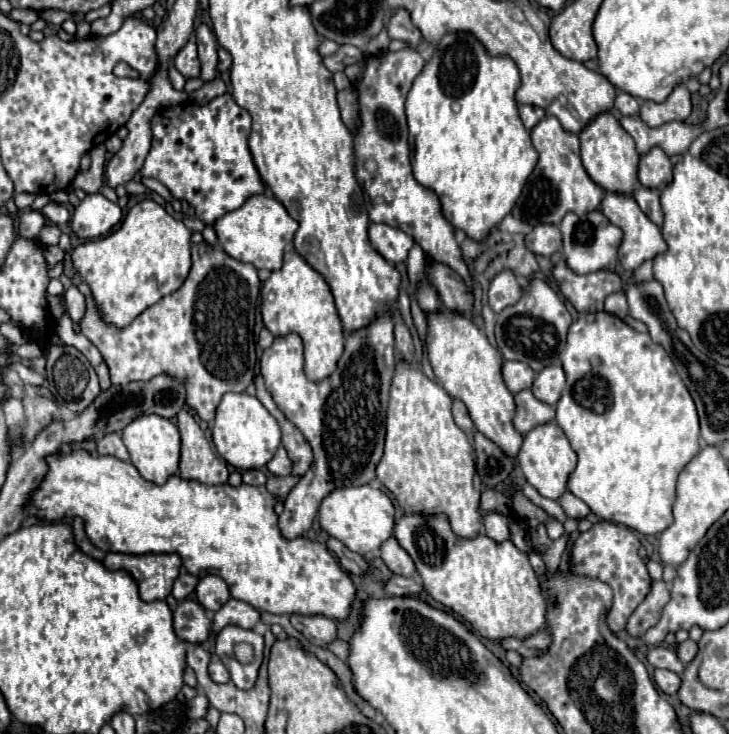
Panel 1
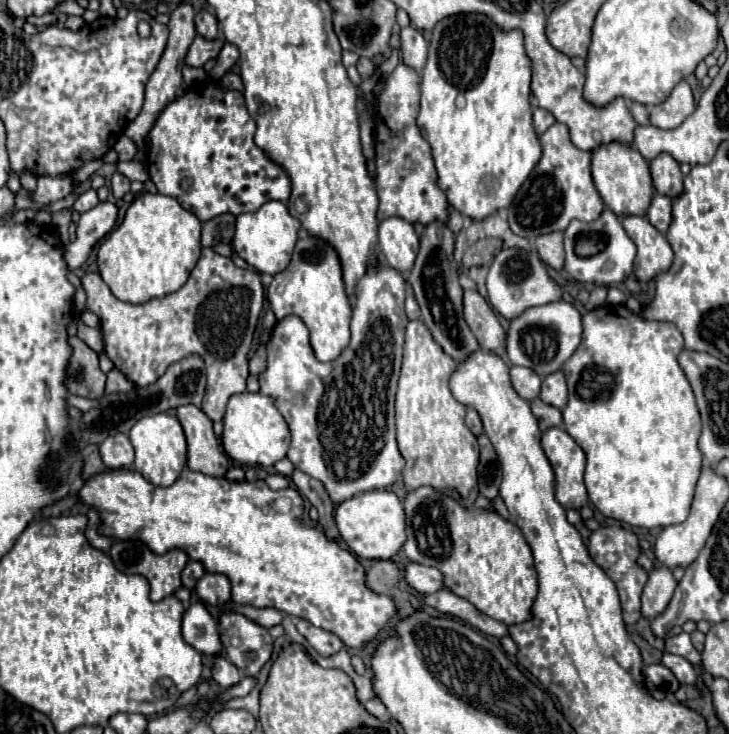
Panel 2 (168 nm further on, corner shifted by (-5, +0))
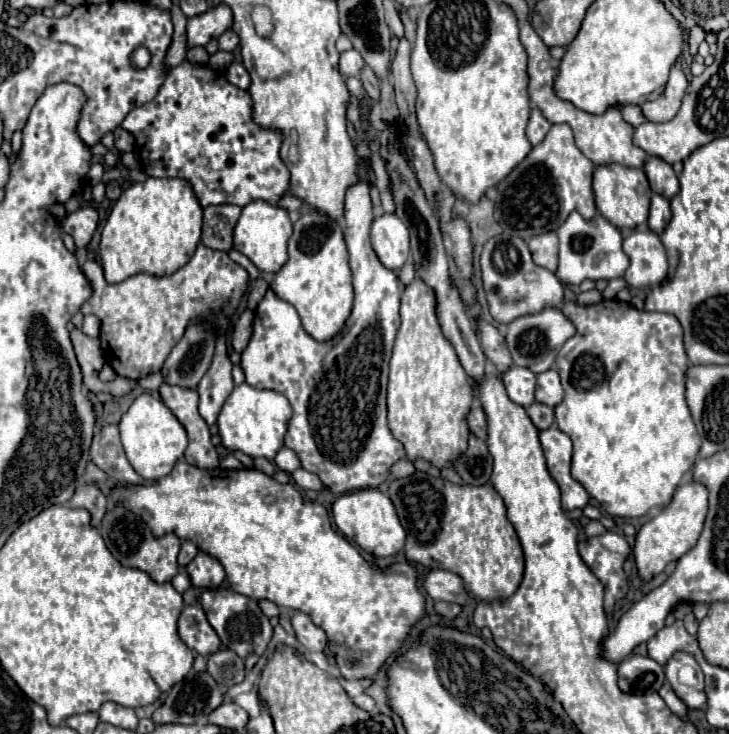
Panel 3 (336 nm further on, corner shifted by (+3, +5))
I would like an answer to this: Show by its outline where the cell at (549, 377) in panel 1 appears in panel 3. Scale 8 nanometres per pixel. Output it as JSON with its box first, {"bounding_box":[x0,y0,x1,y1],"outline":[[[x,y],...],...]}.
{"bounding_box":[536,370,564,406],"outline":[[[556,370],[542,372],[538,376],[538,386],[536,386],[536,402],[542,402],[546,406],[558,406],[564,398],[564,390],[560,384],[560,376]]]}

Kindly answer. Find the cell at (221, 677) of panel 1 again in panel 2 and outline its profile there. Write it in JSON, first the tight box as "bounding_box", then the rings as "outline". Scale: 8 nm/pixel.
{"bounding_box":[212,657,242,689],"outline":[[[216,657],[214,667],[212,667],[212,679],[214,679],[222,689],[226,689],[226,687],[236,685],[236,683],[242,679],[242,675],[240,675],[240,671],[236,669],[236,665],[232,665],[226,657]]]}

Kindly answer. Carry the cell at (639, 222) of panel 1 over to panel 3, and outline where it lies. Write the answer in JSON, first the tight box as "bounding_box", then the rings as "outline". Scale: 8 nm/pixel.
{"bounding_box":[624,228,668,288],"outline":[[[648,228],[632,230],[624,238],[624,252],[630,258],[628,272],[624,274],[630,288],[648,288],[648,286],[656,286],[656,284],[666,280],[666,276],[668,276],[668,258],[666,258],[666,250],[664,250],[658,234],[654,234]]]}

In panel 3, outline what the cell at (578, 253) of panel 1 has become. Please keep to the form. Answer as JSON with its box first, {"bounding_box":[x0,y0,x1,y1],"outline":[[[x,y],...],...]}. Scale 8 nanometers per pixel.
{"bounding_box":[556,212,628,284],"outline":[[[572,212],[568,220],[558,228],[560,238],[560,262],[556,276],[564,284],[580,284],[582,280],[612,280],[624,276],[628,268],[628,256],[622,250],[622,234],[610,224],[604,216],[594,216],[592,220],[584,220],[578,212]]]}

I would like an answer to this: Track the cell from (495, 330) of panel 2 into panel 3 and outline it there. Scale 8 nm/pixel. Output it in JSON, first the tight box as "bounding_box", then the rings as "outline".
{"bounding_box":[478,320,512,374],"outline":[[[484,320],[478,322],[478,332],[480,332],[480,344],[486,358],[494,364],[496,372],[504,374],[512,366],[512,356],[508,352],[504,336],[494,326],[486,324]]]}

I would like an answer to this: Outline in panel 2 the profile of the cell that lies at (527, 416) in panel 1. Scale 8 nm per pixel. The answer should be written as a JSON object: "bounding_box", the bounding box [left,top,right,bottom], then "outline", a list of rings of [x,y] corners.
{"bounding_box":[530,397,562,431],"outline":[[[538,397],[530,401],[530,407],[532,407],[534,417],[538,419],[540,431],[546,431],[548,427],[558,427],[562,423],[562,411],[558,407],[552,407],[552,405],[540,401]]]}

